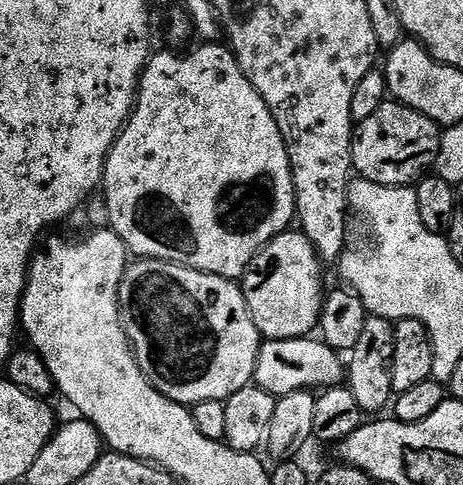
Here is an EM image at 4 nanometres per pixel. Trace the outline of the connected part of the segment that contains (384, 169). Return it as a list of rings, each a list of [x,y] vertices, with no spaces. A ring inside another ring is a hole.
[[[386,102],[370,114],[370,118],[355,125],[352,138],[352,167],[362,180],[378,182],[382,186],[403,188],[415,185],[436,167],[440,153],[442,129],[426,114],[404,104]]]

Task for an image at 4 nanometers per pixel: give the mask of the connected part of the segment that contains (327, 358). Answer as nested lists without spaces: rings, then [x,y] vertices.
[[[323,339],[264,340],[260,345],[254,384],[274,397],[279,398],[305,390],[335,388],[343,385],[345,380],[346,364],[341,353],[324,343]]]

